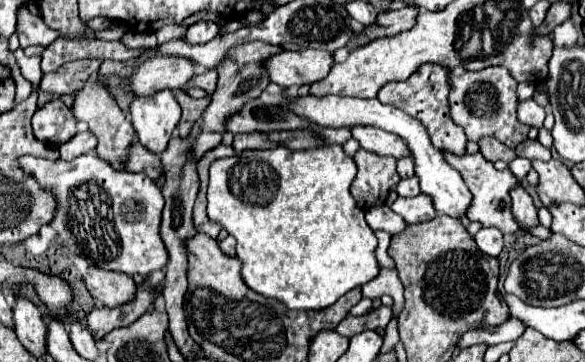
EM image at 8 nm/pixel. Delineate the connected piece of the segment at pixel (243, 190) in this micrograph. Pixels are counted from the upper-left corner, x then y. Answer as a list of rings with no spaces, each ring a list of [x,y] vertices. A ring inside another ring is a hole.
[[[283,146],[277,150],[247,150],[245,154],[211,164],[207,214],[235,236],[237,258],[243,262],[241,278],[251,290],[279,300],[289,310],[323,310],[379,274],[375,258],[377,238],[365,222],[365,212],[349,192],[355,172],[353,158],[341,146],[319,146],[297,152]]]

